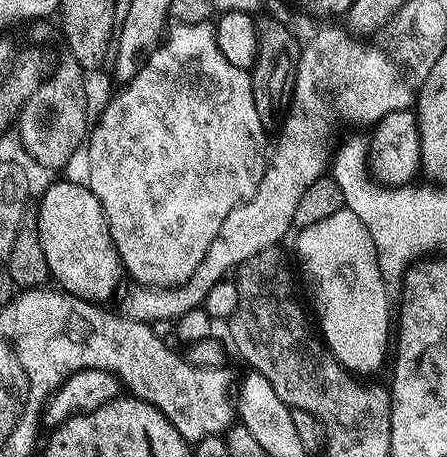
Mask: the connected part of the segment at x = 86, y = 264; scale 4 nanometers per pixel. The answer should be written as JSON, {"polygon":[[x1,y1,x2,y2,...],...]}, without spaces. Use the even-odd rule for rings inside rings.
{"polygon":[[62,180,43,194,42,205,37,205,36,211,40,242,44,246,44,258,48,258,53,283,81,300,112,299,122,276,124,280,124,269,114,249,104,210,90,187]]}

